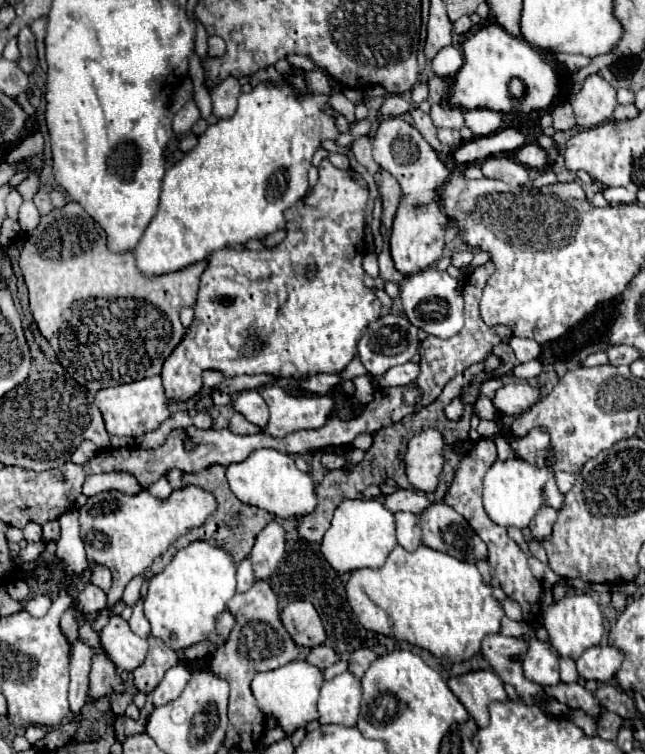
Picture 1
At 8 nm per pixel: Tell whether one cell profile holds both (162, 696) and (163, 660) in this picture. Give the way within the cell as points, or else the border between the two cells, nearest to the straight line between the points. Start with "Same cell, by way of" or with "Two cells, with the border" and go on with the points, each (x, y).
Two cells, with the border (150, 696), (164, 678), (166, 671), (169, 671), (174, 665), (179, 665), (179, 662), (183, 661)

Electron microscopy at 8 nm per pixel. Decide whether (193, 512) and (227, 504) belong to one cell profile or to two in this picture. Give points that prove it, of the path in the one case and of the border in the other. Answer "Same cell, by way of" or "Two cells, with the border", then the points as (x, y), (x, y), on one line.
Two cells, with the border (180, 537), (187, 535), (195, 528), (201, 527), (206, 522), (206, 519), (213, 515), (218, 508), (214, 492), (193, 484)

